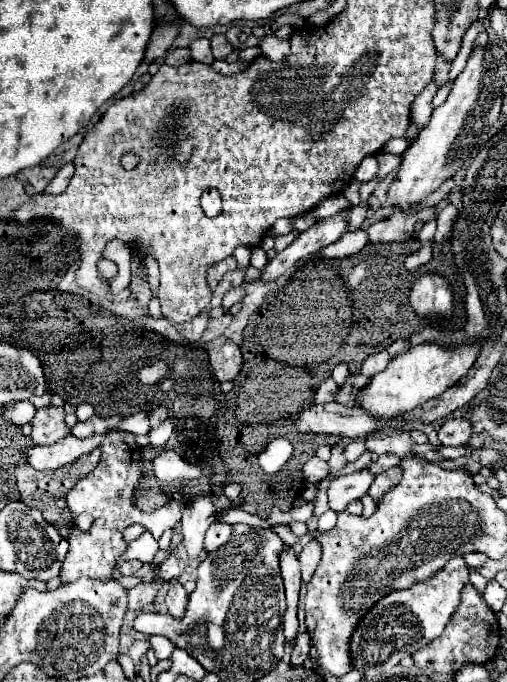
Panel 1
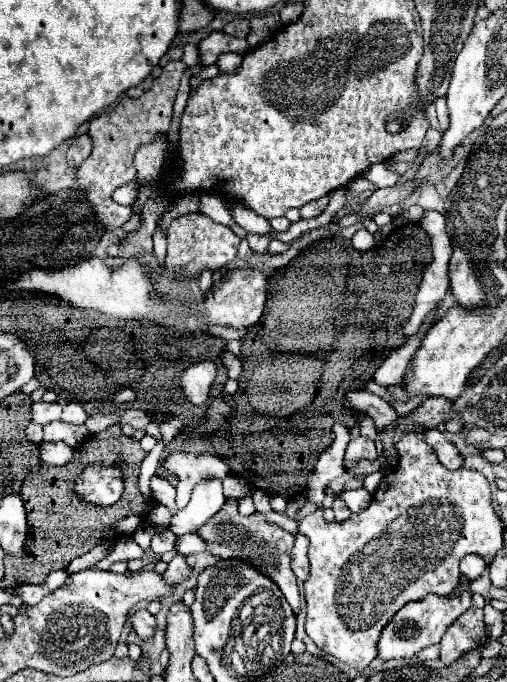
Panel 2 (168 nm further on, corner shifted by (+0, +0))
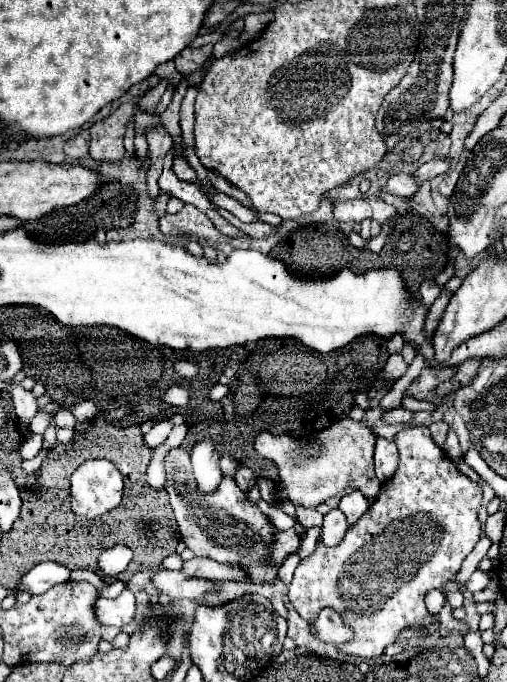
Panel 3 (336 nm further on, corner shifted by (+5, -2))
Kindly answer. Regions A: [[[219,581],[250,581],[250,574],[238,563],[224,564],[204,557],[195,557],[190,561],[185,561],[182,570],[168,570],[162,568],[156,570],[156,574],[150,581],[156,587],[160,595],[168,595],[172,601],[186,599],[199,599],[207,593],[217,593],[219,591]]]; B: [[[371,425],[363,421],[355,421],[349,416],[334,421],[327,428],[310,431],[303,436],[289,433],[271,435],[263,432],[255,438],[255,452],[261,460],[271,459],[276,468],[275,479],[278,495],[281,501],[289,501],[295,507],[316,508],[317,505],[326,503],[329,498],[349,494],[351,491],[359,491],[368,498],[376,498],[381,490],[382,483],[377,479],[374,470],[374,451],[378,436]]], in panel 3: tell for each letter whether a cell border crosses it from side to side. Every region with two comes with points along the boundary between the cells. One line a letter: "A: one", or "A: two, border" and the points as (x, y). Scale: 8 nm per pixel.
A: two, border (182, 569), (188, 576), (209, 578), (216, 581)
B: one

